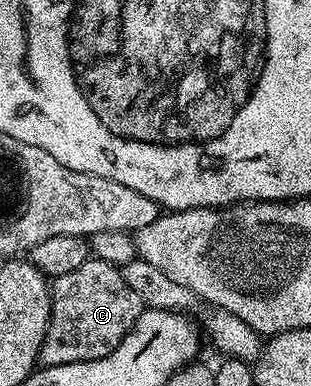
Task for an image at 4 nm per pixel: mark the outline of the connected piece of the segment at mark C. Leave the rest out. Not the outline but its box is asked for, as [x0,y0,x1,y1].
[39,256,145,367]

